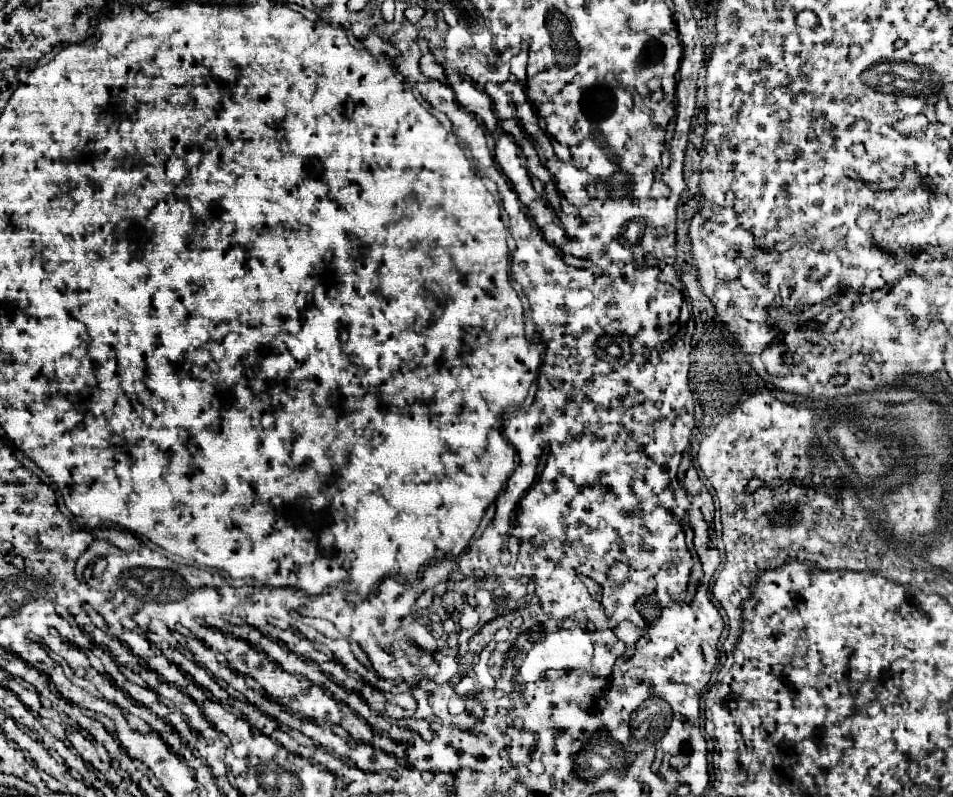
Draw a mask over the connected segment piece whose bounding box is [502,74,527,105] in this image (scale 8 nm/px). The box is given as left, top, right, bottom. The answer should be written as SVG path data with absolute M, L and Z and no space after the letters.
M512 74L512 77L514 77L514 85L502 85L502 89L504 89L504 92L508 91L512 97L512 101L517 105L527 100L526 92L524 86L521 84L521 82Z

